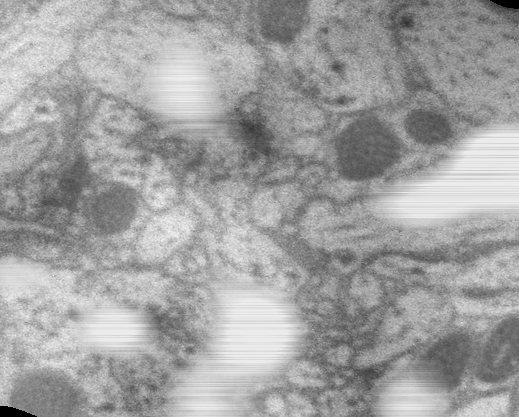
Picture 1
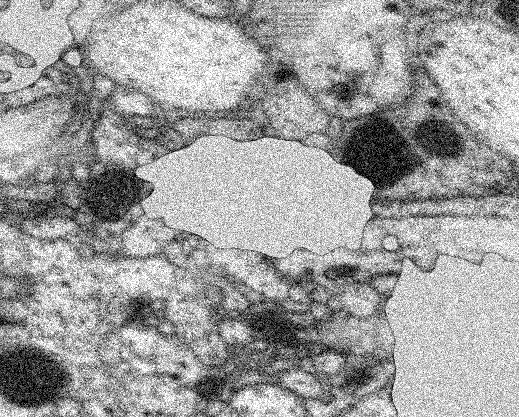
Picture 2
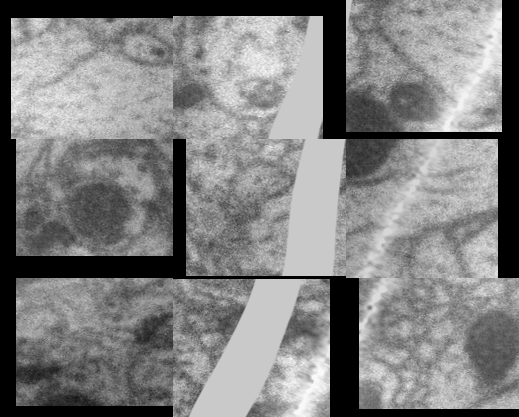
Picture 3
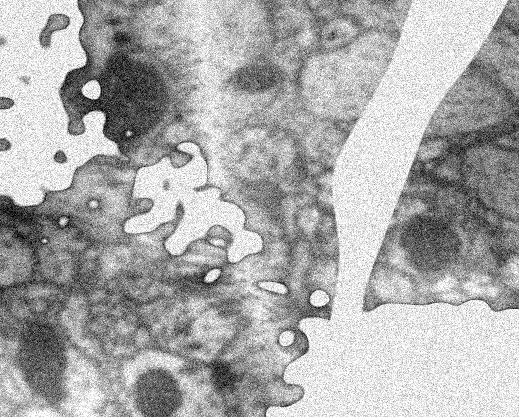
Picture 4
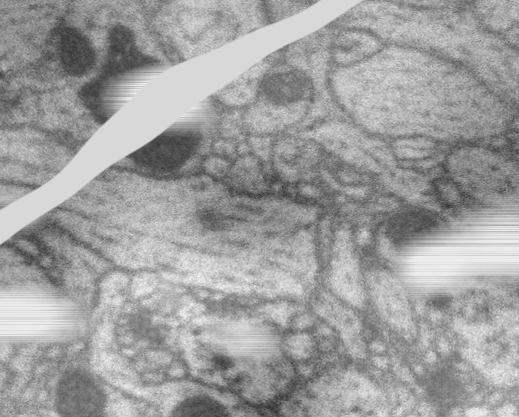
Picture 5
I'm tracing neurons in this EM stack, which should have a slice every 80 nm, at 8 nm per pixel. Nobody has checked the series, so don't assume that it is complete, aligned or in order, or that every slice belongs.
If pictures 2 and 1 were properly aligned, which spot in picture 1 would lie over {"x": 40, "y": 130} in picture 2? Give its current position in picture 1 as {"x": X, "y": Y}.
{"x": 33, "y": 152}

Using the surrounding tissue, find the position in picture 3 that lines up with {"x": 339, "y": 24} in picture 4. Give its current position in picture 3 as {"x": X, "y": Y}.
{"x": 149, "y": 44}

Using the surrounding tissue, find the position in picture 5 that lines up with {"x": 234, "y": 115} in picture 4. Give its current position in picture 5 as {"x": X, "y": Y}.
{"x": 269, "y": 126}

